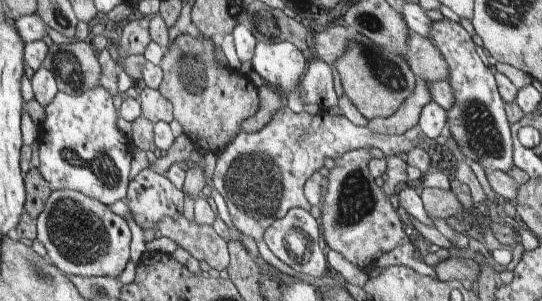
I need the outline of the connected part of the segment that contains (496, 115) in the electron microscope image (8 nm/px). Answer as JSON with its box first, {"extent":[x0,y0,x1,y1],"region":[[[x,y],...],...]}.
{"extent":[429,18,512,174],"region":[[[444,18],[438,22],[431,22],[429,33],[430,43],[441,53],[446,62],[449,77],[447,82],[454,90],[456,104],[447,111],[447,125],[452,138],[458,142],[464,156],[468,156],[468,146],[480,146],[478,152],[498,152],[498,154],[482,154],[476,161],[484,171],[500,170],[511,174],[512,168],[512,140],[510,138],[510,124],[504,114],[504,102],[498,94],[499,86],[494,82],[494,74],[490,68],[480,60],[476,52],[476,44],[472,42],[470,34],[458,22]]]}

